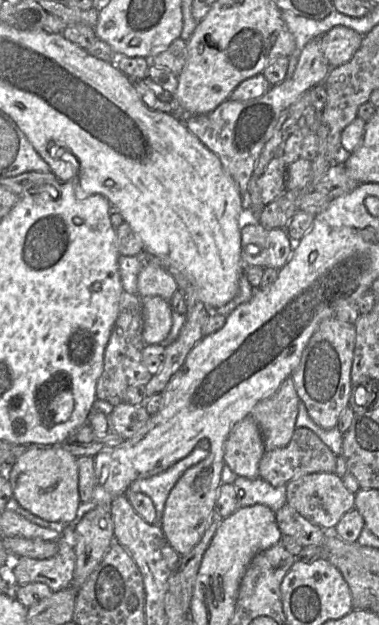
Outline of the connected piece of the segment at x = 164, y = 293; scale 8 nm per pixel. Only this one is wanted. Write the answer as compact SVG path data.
M142 255L141 258L142 258L142 268L138 274L137 295L140 298L159 296L169 302L172 296L174 295L174 293L177 290L179 290L177 282L175 281L173 276L161 266L160 261L158 260L144 261Z

